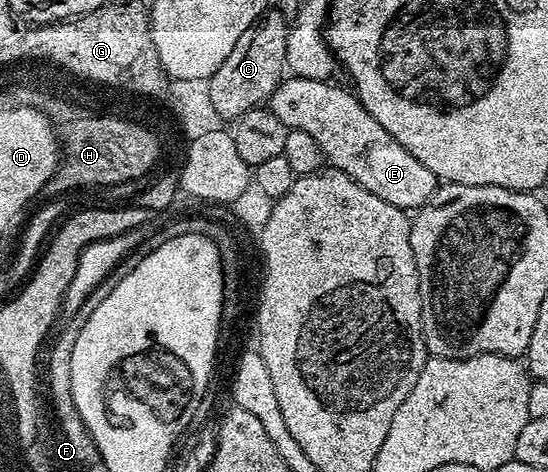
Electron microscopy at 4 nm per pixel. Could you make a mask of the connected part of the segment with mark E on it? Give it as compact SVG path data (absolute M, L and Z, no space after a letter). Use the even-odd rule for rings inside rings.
M294 75L288 76L272 91L269 98L269 110L285 125L287 130L300 129L308 134L310 138L315 139L320 145L326 164L330 166L330 168L340 169L342 173L349 175L349 179L353 179L361 187L365 187L365 191L377 195L377 199L385 199L385 203L389 203L393 207L404 211L418 211L418 209L435 194L437 179L433 175L433 171L429 171L429 167L425 167L425 163L413 159L413 155L409 155L409 151L405 147L401 147L401 143L397 143L393 139L393 135L389 135L389 131L385 131L385 127L381 127L381 123L377 123L377 119L373 119L373 115L369 115L369 111L365 111L365 107L360 103L358 97L355 96L350 88L342 89L341 86L335 84L336 83L332 83L331 81L314 81L313 79L305 79L304 77Z

